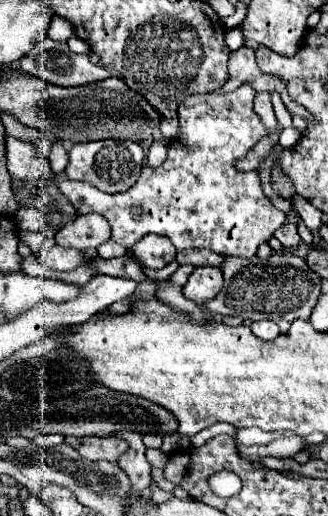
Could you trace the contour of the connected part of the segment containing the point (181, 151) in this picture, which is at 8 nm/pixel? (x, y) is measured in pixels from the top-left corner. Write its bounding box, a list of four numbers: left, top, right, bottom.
[58,85,286,257]

